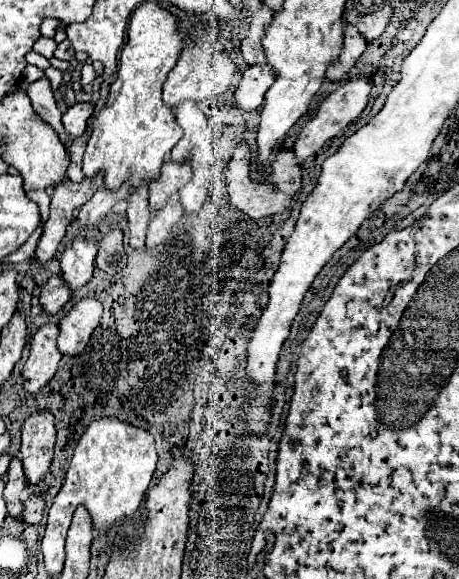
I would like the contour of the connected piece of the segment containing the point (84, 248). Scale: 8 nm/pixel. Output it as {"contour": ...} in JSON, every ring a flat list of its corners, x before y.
{"contour":[[76,237,62,253,62,277,66,285,70,285,72,293,82,289,94,275,94,259,96,259,96,243,84,237]]}

